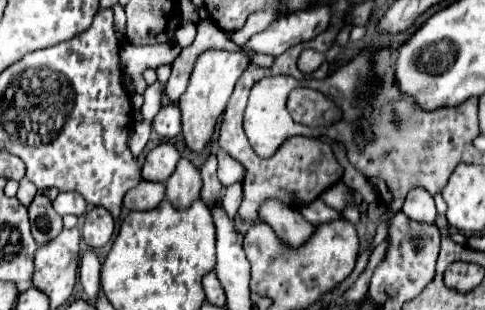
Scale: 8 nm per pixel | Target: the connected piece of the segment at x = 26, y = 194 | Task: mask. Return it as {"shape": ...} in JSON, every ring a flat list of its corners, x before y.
{"shape":[[23,178,23,180,19,182,19,192,17,192,17,200,19,200,19,202,21,202,23,206,29,206,35,194,37,194,37,188,33,186,33,182,29,182,27,178]]}

